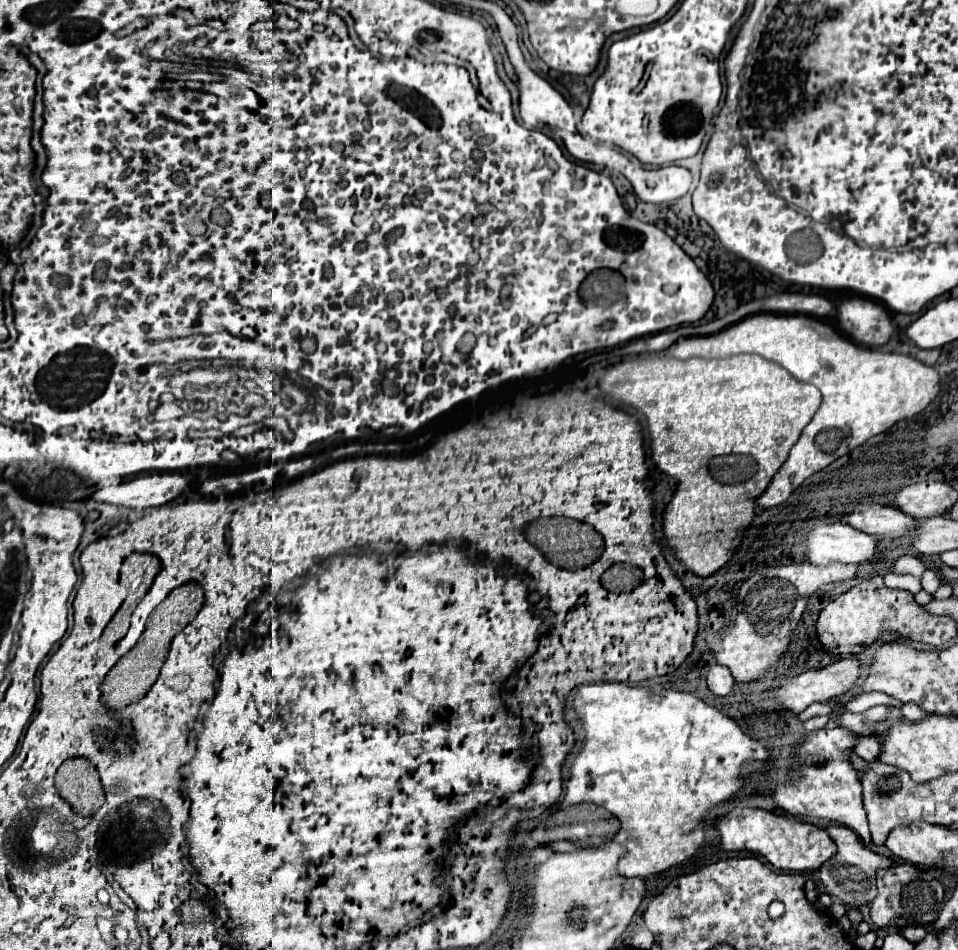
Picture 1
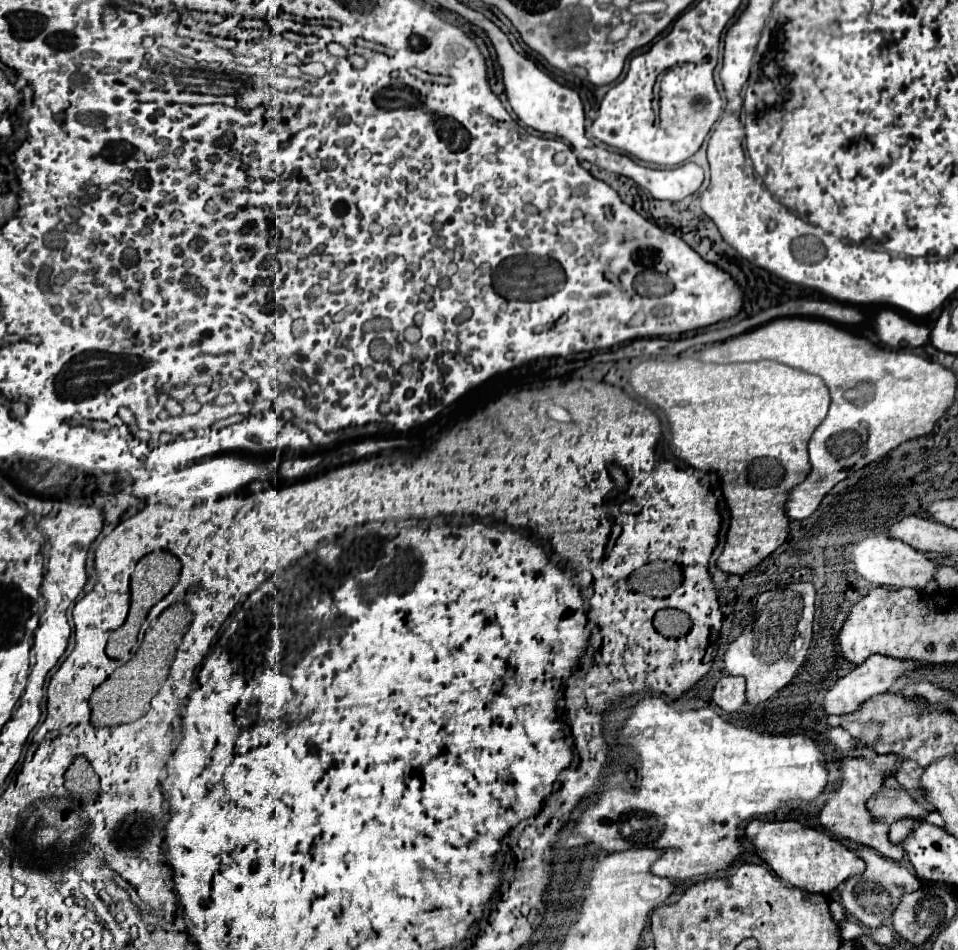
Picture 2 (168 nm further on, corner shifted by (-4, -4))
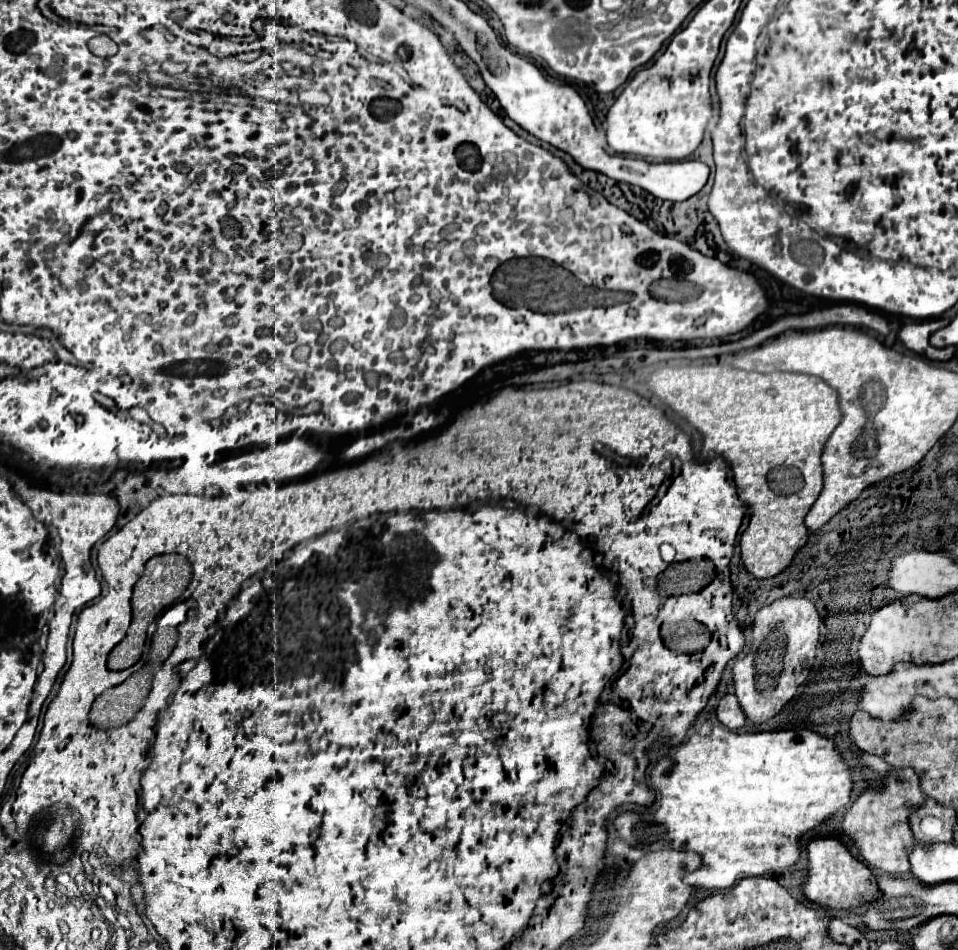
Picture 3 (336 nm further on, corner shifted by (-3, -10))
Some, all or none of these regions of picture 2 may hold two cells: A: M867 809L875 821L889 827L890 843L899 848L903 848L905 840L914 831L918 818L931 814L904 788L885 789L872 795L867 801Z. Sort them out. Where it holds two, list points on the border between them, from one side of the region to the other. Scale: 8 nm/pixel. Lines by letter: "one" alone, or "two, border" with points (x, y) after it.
A: two, border (916, 821), (910, 817), (903, 817), (889, 827)

